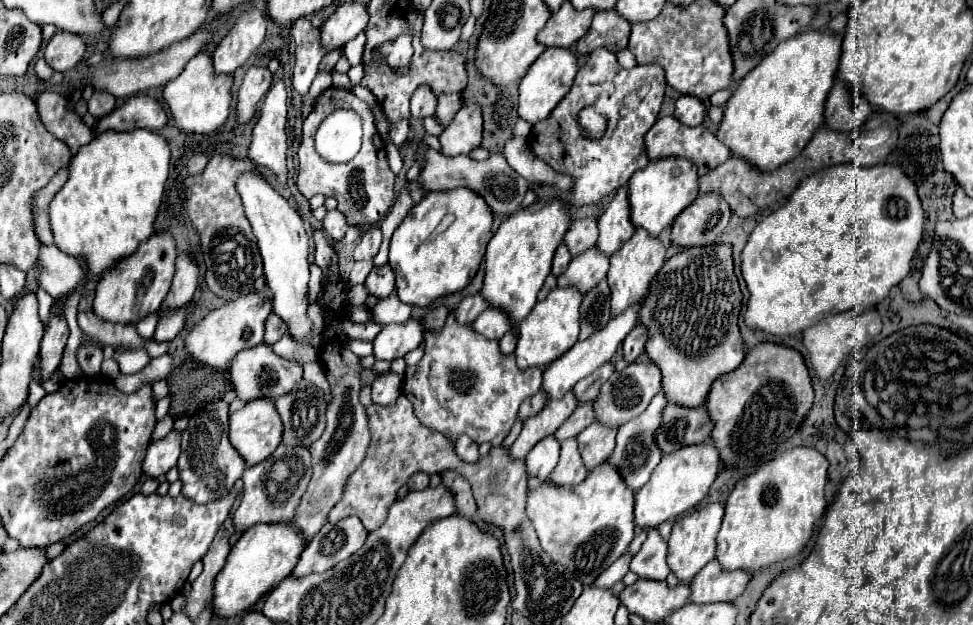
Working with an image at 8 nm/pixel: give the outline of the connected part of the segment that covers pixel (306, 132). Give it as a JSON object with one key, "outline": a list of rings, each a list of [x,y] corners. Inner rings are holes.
{"outline":[[[330,86],[318,100],[314,110],[310,112],[310,116],[304,120],[302,126],[302,142],[298,148],[298,162],[300,162],[300,170],[298,170],[298,190],[306,196],[312,198],[316,194],[324,194],[324,196],[332,196],[338,200],[338,212],[342,212],[346,216],[346,222],[350,226],[360,224],[360,226],[374,226],[378,224],[388,210],[394,204],[394,174],[388,168],[388,160],[386,160],[386,144],[380,138],[372,112],[368,108],[368,104],[364,104],[360,98],[352,96],[350,90],[342,90],[342,88],[334,88]],[[334,110],[354,110],[356,114],[360,114],[362,118],[362,126],[364,126],[364,136],[362,136],[362,148],[360,152],[350,160],[350,162],[342,162],[342,164],[332,164],[326,162],[314,148],[314,134],[320,126],[320,122],[332,114]]]}

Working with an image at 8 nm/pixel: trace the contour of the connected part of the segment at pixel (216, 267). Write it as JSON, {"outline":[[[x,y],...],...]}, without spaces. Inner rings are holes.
{"outline":[[[216,154],[208,158],[204,172],[188,176],[184,180],[188,216],[200,236],[200,248],[208,268],[206,282],[208,288],[224,300],[234,300],[252,292],[254,280],[262,276],[262,256],[256,246],[256,236],[252,234],[242,200],[236,192],[236,178],[242,172],[260,174],[256,164],[248,160],[236,160],[232,156]]]}

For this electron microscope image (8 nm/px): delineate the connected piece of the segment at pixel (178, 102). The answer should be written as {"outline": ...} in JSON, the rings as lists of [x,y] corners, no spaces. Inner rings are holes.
{"outline":[[[204,52],[196,54],[184,66],[184,70],[164,86],[164,92],[162,92],[162,98],[168,104],[174,124],[180,130],[192,132],[192,134],[208,134],[208,132],[220,128],[230,114],[232,80],[234,80],[234,76],[220,76],[220,74],[212,72],[210,54],[204,54]]]}

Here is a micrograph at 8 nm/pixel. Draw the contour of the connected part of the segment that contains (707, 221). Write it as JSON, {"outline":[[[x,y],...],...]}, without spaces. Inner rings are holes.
{"outline":[[[718,194],[698,196],[692,208],[685,208],[672,224],[670,240],[676,246],[692,248],[714,244],[714,240],[724,232],[732,210]]]}

